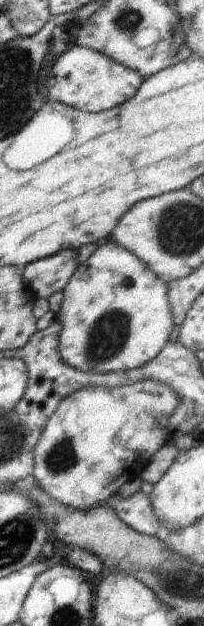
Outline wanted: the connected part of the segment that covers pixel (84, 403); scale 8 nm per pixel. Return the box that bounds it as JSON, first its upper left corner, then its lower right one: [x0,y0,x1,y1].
[33,381,180,509]

